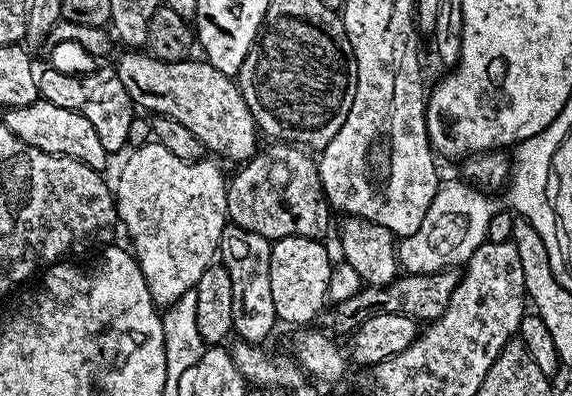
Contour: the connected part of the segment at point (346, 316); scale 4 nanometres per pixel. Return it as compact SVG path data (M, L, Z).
M457 269L437 270L427 274L407 274L394 279L388 286L363 285L362 290L346 298L338 306L338 326L345 332L353 331L359 322L372 314L399 314L408 316L419 324L429 324L444 316L444 308L448 308L448 300L452 300L452 292L456 292L458 279Z

